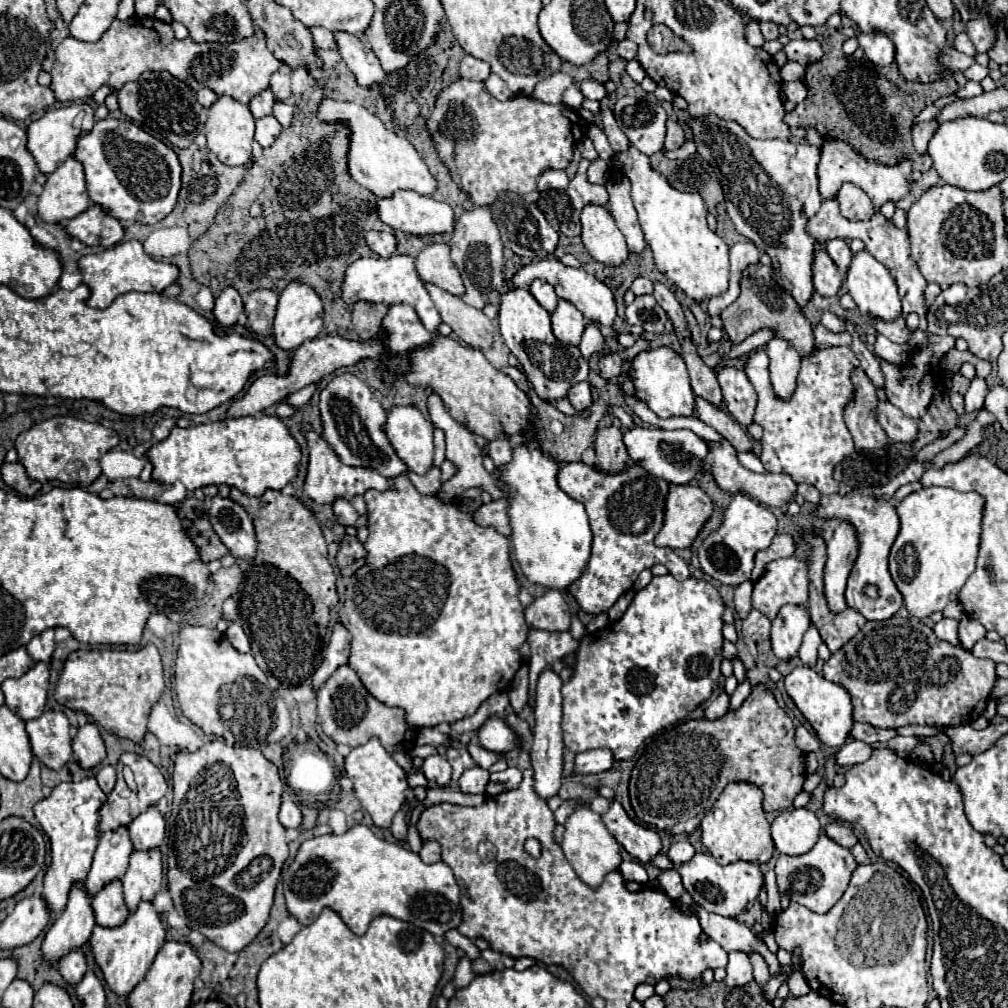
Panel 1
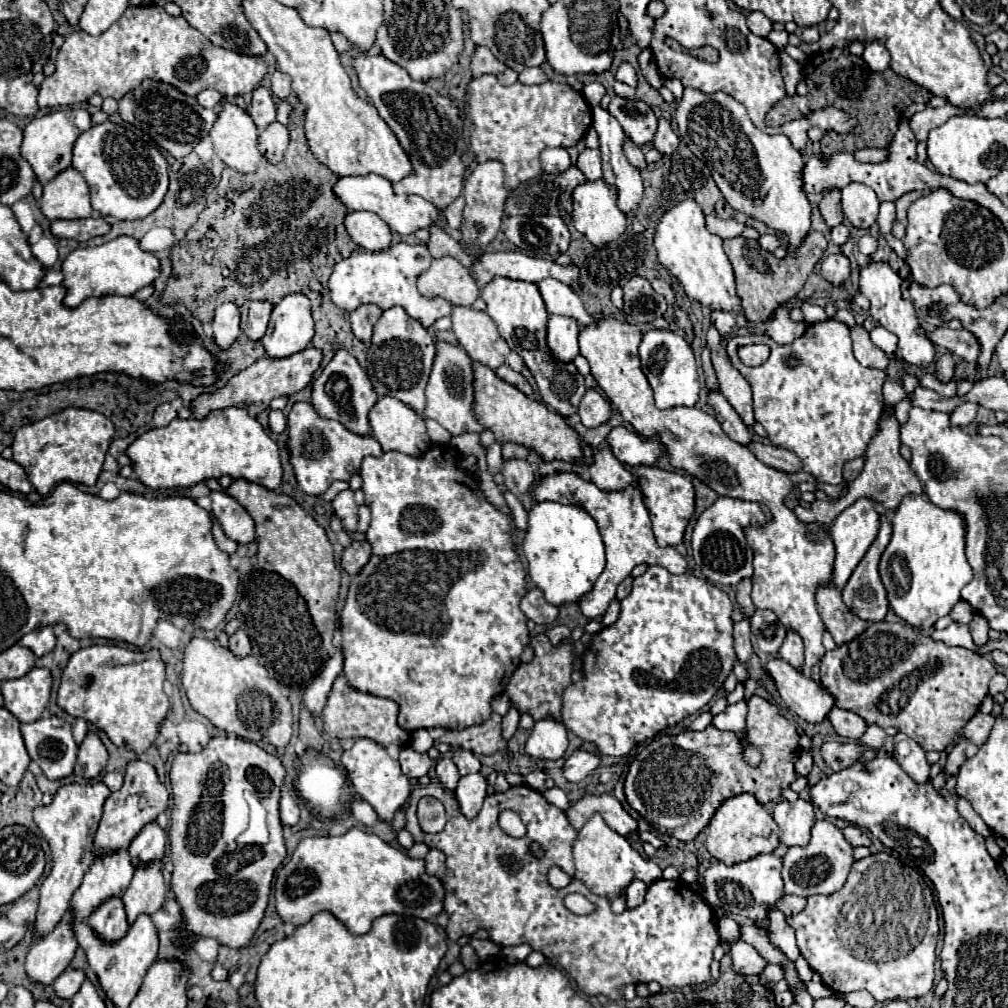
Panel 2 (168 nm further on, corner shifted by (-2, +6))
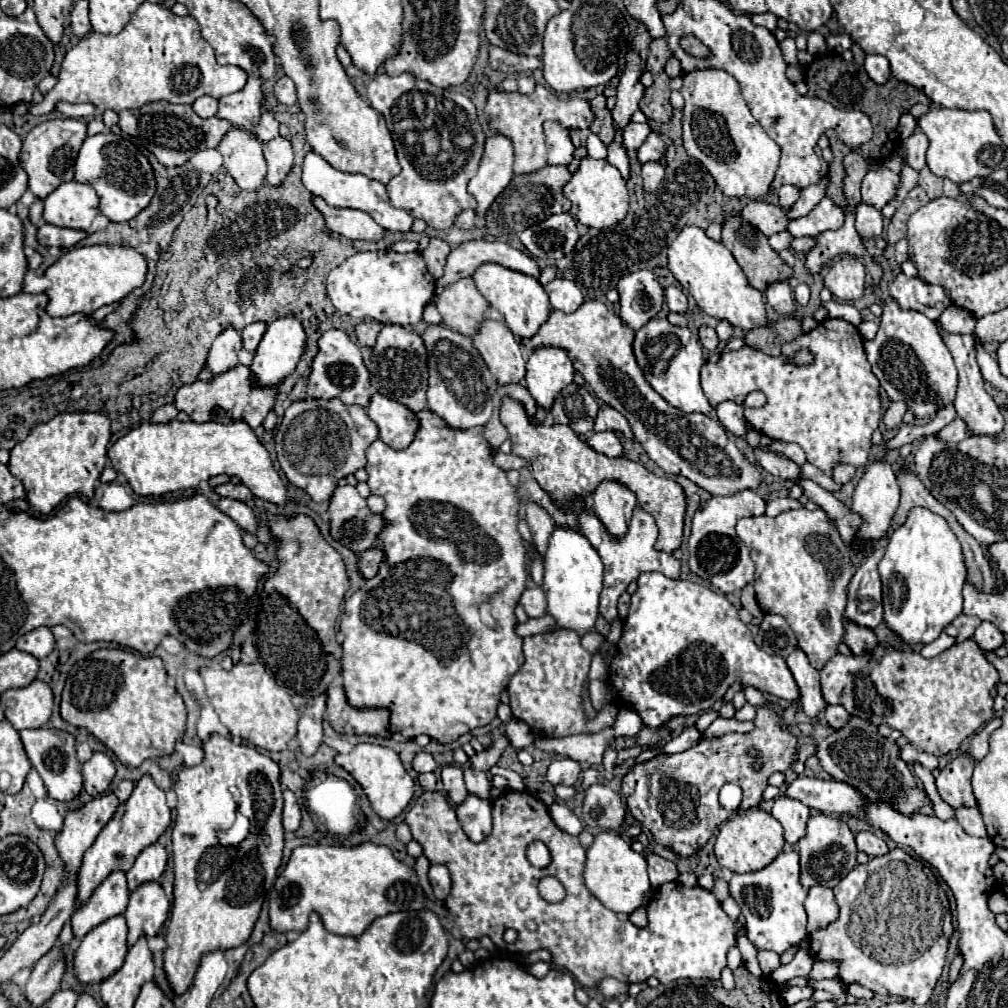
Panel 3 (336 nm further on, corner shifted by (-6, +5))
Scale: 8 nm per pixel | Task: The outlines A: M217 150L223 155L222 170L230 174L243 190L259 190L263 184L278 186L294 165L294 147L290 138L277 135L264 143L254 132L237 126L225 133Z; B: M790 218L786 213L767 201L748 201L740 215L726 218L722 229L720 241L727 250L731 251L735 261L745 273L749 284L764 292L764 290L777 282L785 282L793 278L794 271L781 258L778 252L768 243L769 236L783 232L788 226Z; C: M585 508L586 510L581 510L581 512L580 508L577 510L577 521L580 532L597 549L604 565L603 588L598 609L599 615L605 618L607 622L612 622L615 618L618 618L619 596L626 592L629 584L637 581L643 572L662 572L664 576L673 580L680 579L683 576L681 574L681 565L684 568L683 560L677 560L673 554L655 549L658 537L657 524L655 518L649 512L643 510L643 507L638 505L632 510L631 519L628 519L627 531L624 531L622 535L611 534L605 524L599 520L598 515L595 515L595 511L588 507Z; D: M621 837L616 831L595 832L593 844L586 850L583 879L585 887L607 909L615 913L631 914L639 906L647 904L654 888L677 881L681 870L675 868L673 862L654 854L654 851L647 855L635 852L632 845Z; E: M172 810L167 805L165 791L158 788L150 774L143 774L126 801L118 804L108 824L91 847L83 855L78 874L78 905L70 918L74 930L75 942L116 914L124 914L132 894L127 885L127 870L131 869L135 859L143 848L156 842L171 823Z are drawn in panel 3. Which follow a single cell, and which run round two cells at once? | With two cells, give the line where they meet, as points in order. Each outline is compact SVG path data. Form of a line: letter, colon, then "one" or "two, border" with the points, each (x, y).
A: two, border (264, 143), (262, 145), (262, 153), (266, 165), (264, 178), (266, 183)
B: two, border (740, 215), (747, 223), (756, 227), (767, 236)
C: one
D: two, border (646, 855), (647, 875), (653, 889)
E: two, border (126, 872), (121, 869), (112, 870), (92, 890), (86, 900), (78, 903)

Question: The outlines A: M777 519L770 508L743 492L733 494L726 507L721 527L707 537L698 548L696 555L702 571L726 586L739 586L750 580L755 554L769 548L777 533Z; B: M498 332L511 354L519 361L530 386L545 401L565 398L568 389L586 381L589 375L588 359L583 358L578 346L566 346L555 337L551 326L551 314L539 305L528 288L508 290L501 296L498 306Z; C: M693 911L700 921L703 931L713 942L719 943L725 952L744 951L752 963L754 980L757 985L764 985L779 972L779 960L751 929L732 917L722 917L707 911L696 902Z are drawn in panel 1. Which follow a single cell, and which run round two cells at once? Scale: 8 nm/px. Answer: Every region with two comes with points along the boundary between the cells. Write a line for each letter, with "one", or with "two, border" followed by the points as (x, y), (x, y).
A: one
B: one
C: two, border (747, 952), (750, 950), (757, 951), (764, 959), (771, 974)

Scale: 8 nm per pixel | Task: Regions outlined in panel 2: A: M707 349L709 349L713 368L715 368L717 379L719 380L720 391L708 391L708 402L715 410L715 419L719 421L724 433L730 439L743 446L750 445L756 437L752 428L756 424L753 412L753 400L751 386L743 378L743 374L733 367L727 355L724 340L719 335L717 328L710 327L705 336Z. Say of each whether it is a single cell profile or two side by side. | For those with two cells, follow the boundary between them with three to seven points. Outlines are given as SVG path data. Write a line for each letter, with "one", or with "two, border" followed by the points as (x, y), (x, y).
A: two, border (720, 391), (740, 419), (751, 429)

